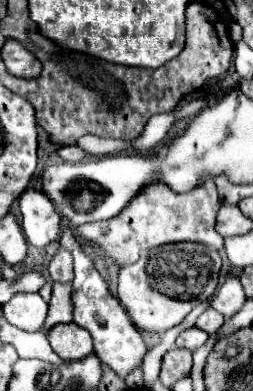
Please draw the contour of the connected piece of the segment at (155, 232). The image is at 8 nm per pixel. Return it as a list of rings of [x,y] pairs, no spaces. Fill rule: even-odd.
[[[208,179],[202,187],[190,191],[188,195],[176,195],[166,185],[152,183],[118,217],[100,223],[80,225],[76,227],[76,233],[80,239],[96,245],[106,259],[114,261],[118,267],[124,267],[136,263],[144,249],[160,247],[166,243],[198,241],[212,249],[222,249],[224,239],[214,229],[218,209],[220,199],[212,179]]]

